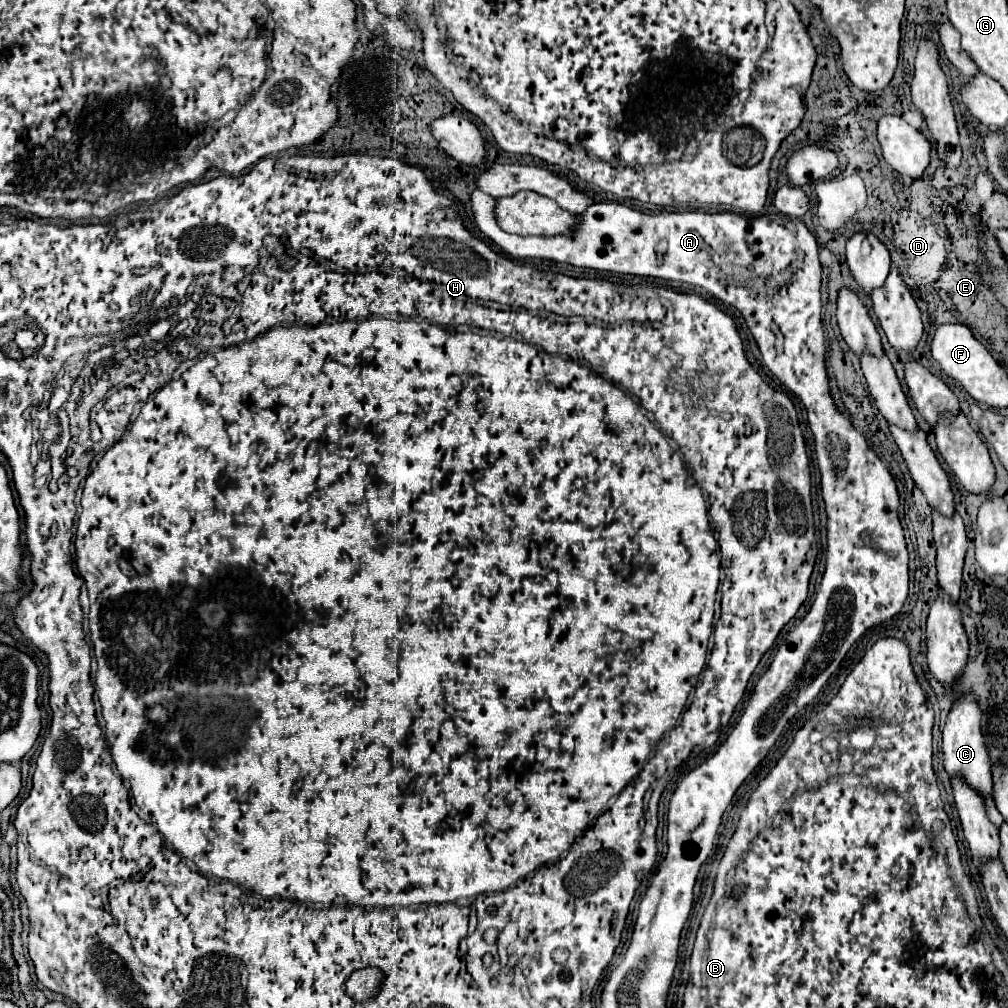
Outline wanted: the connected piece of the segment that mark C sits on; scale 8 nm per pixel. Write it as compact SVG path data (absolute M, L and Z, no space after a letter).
M966 692L960 694L960 698L952 704L950 714L946 718L944 730L942 730L942 754L944 754L944 768L950 776L964 776L972 788L976 788L980 794L986 796L986 804L988 804L988 818L1000 826L1004 822L1002 814L998 814L998 810L994 810L994 800L990 798L990 758L988 758L988 750L986 750L986 742L980 730L980 718L982 718L982 710L978 706L978 696L974 692Z

